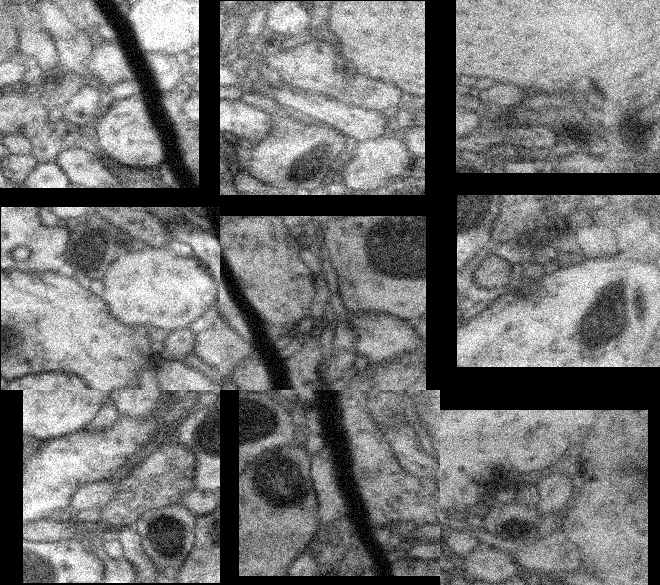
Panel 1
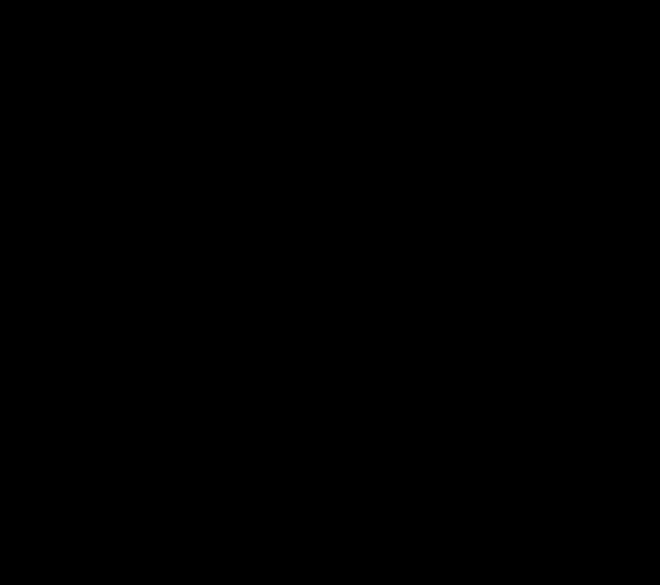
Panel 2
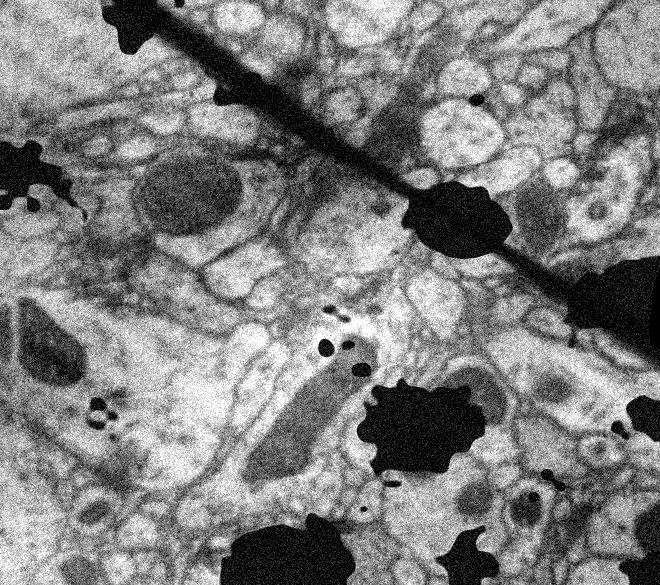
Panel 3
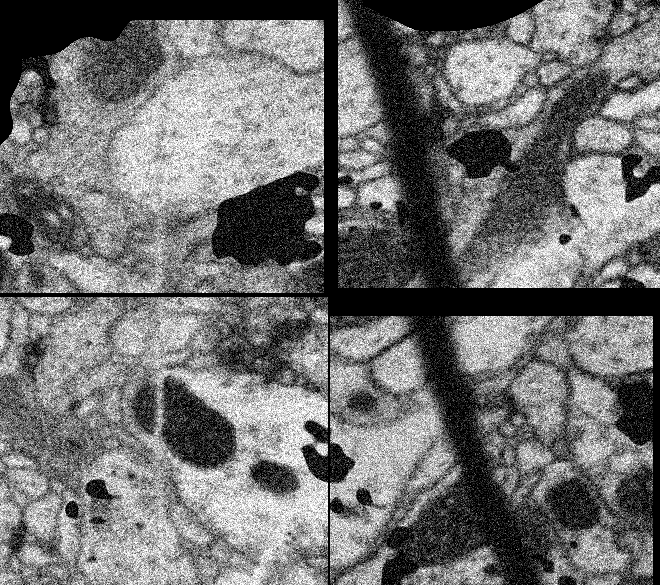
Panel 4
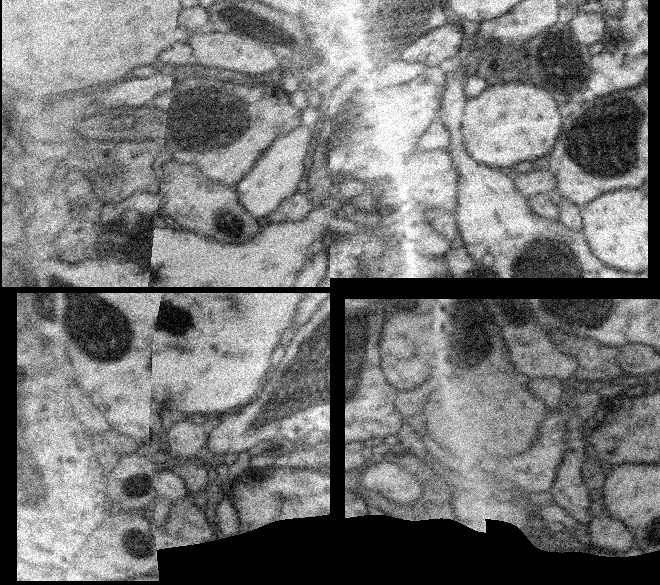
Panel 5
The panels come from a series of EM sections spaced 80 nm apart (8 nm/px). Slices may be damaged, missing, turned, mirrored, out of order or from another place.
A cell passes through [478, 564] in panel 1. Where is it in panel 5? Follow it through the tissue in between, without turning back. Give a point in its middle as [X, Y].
[185, 439]

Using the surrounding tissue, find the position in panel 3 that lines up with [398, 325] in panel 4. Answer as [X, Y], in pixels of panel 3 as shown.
[229, 230]

